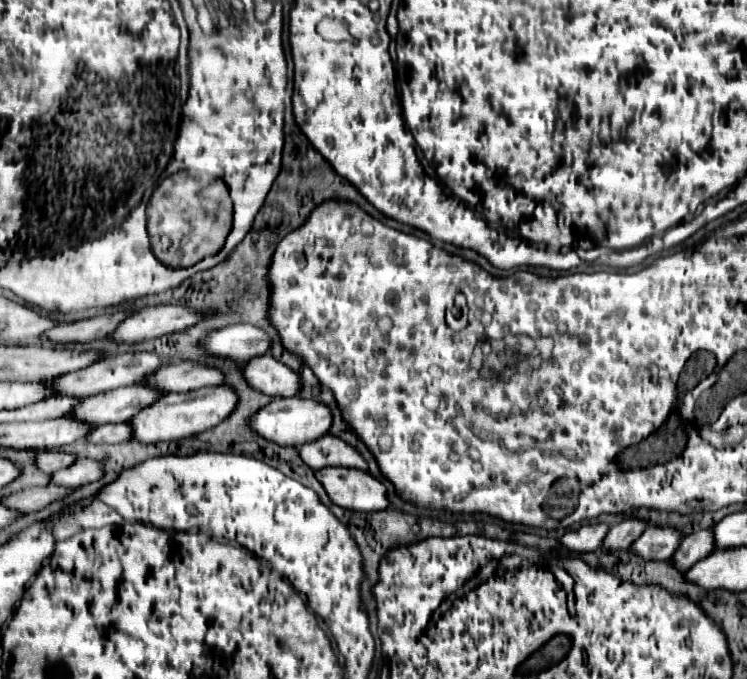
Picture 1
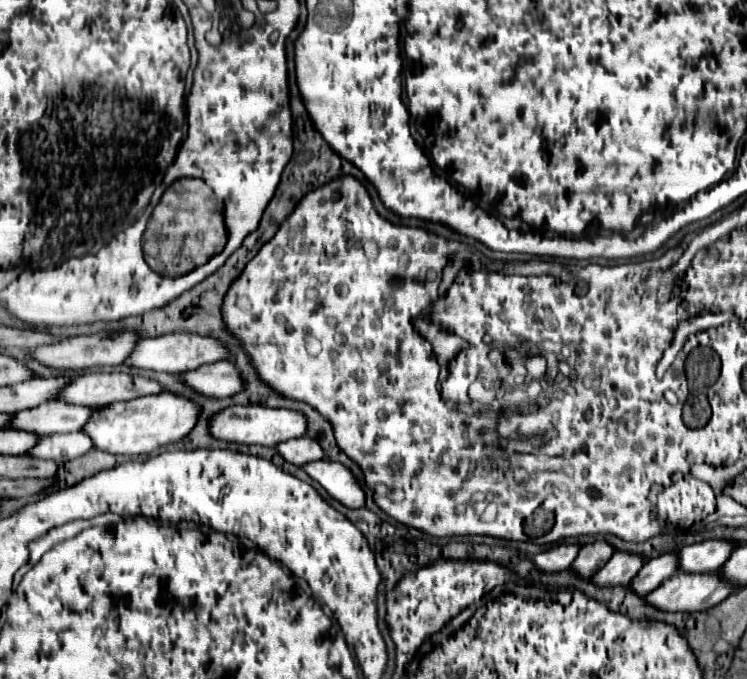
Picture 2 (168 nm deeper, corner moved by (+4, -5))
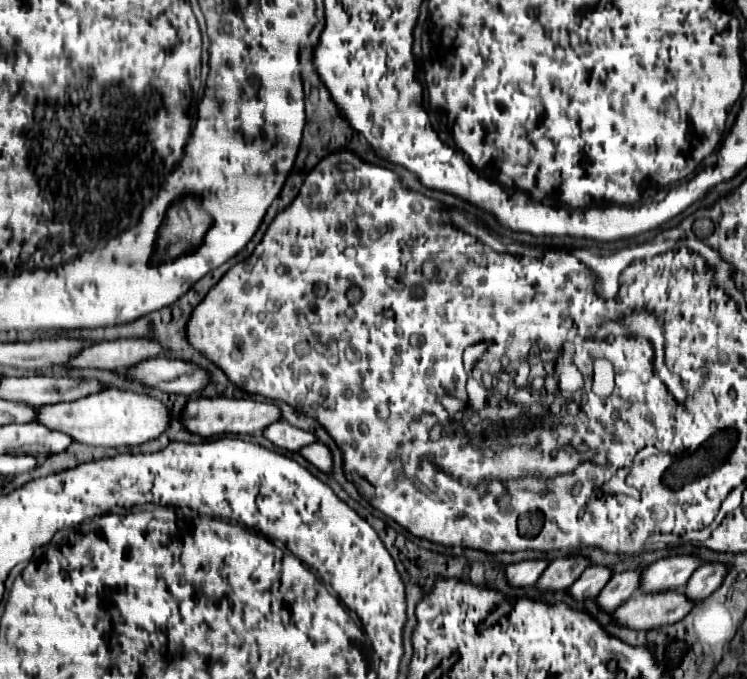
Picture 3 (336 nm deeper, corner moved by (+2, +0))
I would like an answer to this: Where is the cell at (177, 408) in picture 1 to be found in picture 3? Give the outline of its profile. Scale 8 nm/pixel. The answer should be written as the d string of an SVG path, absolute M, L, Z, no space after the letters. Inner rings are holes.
M107 388L69 404L65 402L65 404L41 406L37 416L37 422L45 424L51 430L65 432L81 444L105 446L105 448L143 446L165 434L169 430L171 420L173 420L171 408L165 406L159 398L129 390L117 390L117 388Z

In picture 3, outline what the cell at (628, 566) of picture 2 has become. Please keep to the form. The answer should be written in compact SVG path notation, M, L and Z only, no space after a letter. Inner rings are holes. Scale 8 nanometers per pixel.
M593 564L589 566L581 578L569 588L569 594L575 598L575 600L585 600L585 598L595 598L601 588L605 588L605 584L611 580L613 576L613 570L609 566L599 566L599 564Z

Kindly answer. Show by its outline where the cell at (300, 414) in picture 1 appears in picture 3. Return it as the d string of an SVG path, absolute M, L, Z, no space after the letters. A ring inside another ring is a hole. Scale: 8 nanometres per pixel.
M195 398L185 406L183 424L189 432L199 436L223 436L223 434L255 434L263 432L269 424L281 420L281 410L269 402L255 402L251 398Z

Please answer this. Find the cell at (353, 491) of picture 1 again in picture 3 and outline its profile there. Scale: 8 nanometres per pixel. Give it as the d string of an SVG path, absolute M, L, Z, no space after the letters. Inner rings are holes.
M321 442L309 444L309 446L301 448L299 454L307 462L311 462L317 470L321 470L321 472L325 472L325 474L331 476L331 472L333 472L333 460L331 460L331 452L329 452L329 448L325 448L325 444L321 444Z

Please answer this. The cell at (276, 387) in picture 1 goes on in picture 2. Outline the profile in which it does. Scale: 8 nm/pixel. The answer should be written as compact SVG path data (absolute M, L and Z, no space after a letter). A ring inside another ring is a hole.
M215 361L211 365L201 365L193 371L181 373L183 383L191 387L195 393L201 393L205 397L221 399L231 397L243 389L241 377L229 361Z

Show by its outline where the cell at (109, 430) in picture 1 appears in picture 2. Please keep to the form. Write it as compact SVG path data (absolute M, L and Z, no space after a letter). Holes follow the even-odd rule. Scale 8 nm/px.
M77 431L77 433L55 433L55 435L39 435L37 443L31 447L31 457L35 459L51 459L55 463L71 461L75 457L81 457L93 449L91 439Z

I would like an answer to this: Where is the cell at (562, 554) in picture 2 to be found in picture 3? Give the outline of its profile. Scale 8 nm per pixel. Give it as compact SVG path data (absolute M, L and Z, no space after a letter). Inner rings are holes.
M541 558L541 560L521 560L515 564L509 564L505 568L507 580L511 586L533 586L541 572L545 572L545 568L549 566L549 560Z

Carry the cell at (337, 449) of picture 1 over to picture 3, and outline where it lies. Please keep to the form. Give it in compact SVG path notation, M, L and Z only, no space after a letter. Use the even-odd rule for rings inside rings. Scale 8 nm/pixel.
M281 420L281 422L277 422L277 424L271 424L271 426L263 432L263 436L265 436L267 440L271 440L275 446L285 448L285 450L291 450L291 452L301 450L305 444L317 442L317 436L313 436L311 432L305 432L305 430L301 430L301 428L295 428L295 426L291 426L289 422L285 422L285 420Z

